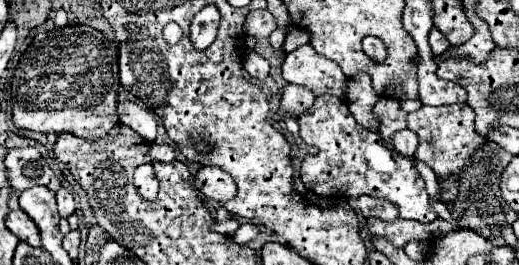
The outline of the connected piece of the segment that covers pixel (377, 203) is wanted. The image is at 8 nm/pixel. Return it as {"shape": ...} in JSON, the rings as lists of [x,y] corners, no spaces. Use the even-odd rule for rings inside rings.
{"shape":[[[369,195],[359,197],[359,211],[367,219],[377,217],[377,219],[383,219],[387,223],[393,223],[395,219],[399,219],[399,211],[393,203],[383,201],[383,199],[375,199],[375,197],[369,197]]]}

